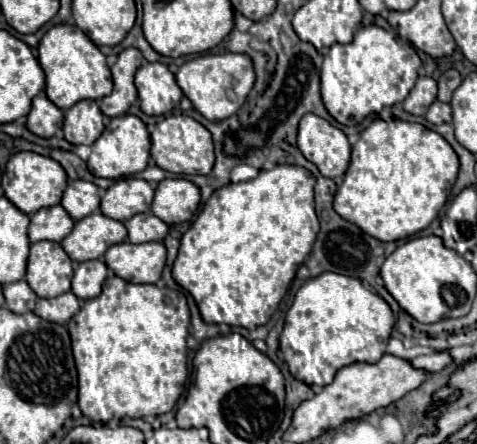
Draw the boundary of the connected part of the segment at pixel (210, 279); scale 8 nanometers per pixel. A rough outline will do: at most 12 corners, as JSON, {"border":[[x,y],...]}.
{"border":[[284,164],[210,196],[174,280],[204,322],[270,320],[318,234]]}

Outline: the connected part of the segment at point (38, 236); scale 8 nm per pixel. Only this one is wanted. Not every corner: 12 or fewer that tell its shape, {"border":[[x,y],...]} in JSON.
{"border":[[62,206],[30,216],[30,242],[60,242],[74,220]]}

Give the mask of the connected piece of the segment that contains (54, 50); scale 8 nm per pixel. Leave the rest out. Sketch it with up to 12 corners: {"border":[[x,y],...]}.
{"border":[[78,28],[38,46],[46,96],[66,110],[112,92],[106,56]]}

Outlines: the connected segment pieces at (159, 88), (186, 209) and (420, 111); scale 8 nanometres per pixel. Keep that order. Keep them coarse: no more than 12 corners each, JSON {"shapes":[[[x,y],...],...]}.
{"shapes":[[[166,64],[136,72],[144,114],[170,114],[182,90]],[[186,178],[162,180],[152,212],[166,224],[194,216],[200,190]],[[420,76],[404,98],[404,110],[424,116],[436,100],[436,82]]]}

